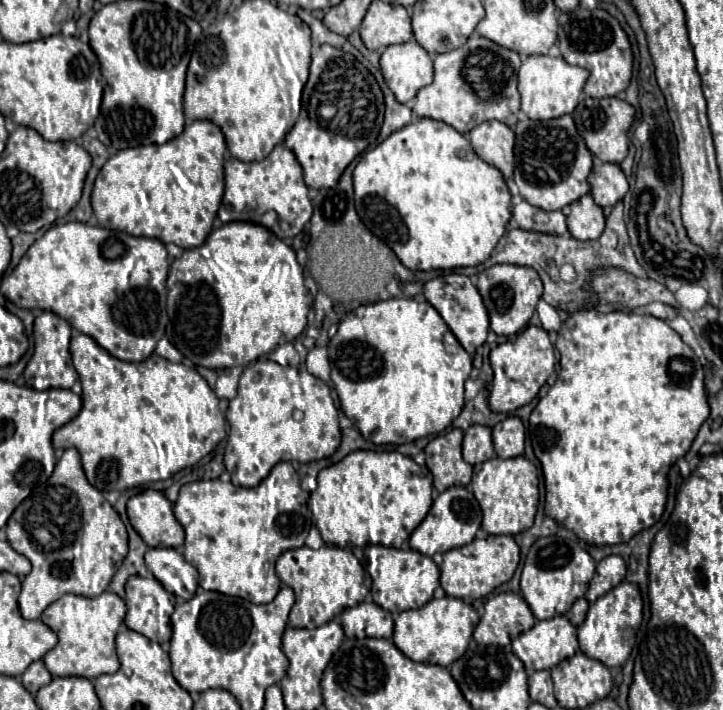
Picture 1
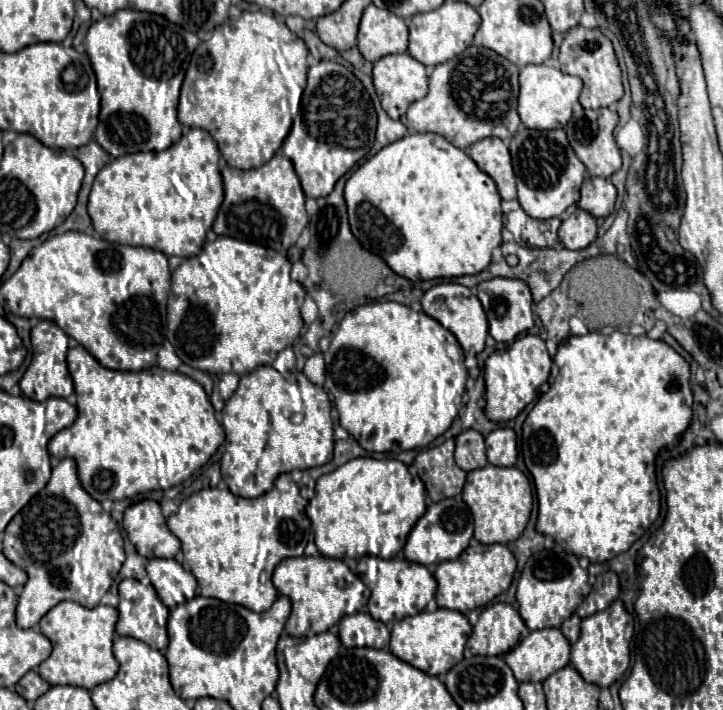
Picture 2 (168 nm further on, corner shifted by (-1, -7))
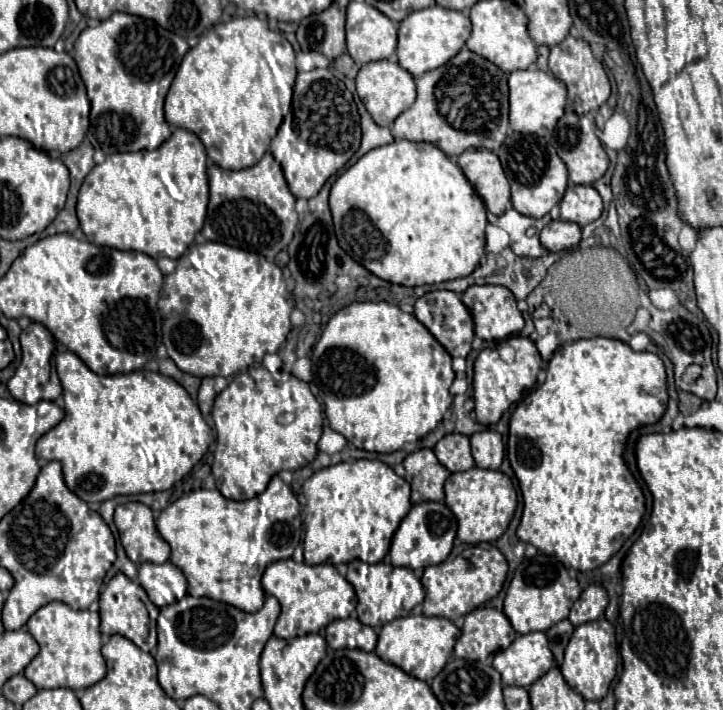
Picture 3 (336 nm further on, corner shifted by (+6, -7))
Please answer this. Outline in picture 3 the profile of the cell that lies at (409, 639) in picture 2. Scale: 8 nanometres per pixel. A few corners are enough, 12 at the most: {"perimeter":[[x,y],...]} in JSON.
{"perimeter":[[407,615],[383,625],[375,653],[421,681],[445,667],[461,631]]}

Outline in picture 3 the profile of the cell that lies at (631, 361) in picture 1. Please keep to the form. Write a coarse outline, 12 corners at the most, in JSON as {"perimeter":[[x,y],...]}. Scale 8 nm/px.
{"perimeter":[[563,345],[515,407],[517,537],[577,571],[645,513],[623,461],[655,353]]}

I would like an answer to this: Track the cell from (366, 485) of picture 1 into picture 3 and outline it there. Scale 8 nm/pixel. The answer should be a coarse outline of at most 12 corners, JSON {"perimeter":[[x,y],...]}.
{"perimeter":[[377,459],[301,487],[304,561],[379,563],[411,487]]}

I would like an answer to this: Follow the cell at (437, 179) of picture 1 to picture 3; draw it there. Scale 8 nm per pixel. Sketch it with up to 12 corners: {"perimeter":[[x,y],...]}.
{"perimeter":[[431,143],[337,177],[339,247],[389,283],[461,279],[487,209]]}

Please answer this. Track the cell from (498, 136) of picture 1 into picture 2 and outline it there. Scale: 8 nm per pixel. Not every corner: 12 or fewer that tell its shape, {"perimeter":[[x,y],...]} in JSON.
{"perimeter":[[480,139],[468,155],[494,179],[502,199],[516,197],[508,145]]}

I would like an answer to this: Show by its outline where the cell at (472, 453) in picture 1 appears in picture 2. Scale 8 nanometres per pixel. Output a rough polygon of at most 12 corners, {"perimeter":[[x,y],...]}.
{"perimeter":[[474,429],[456,437],[454,455],[464,471],[486,467],[486,445]]}

